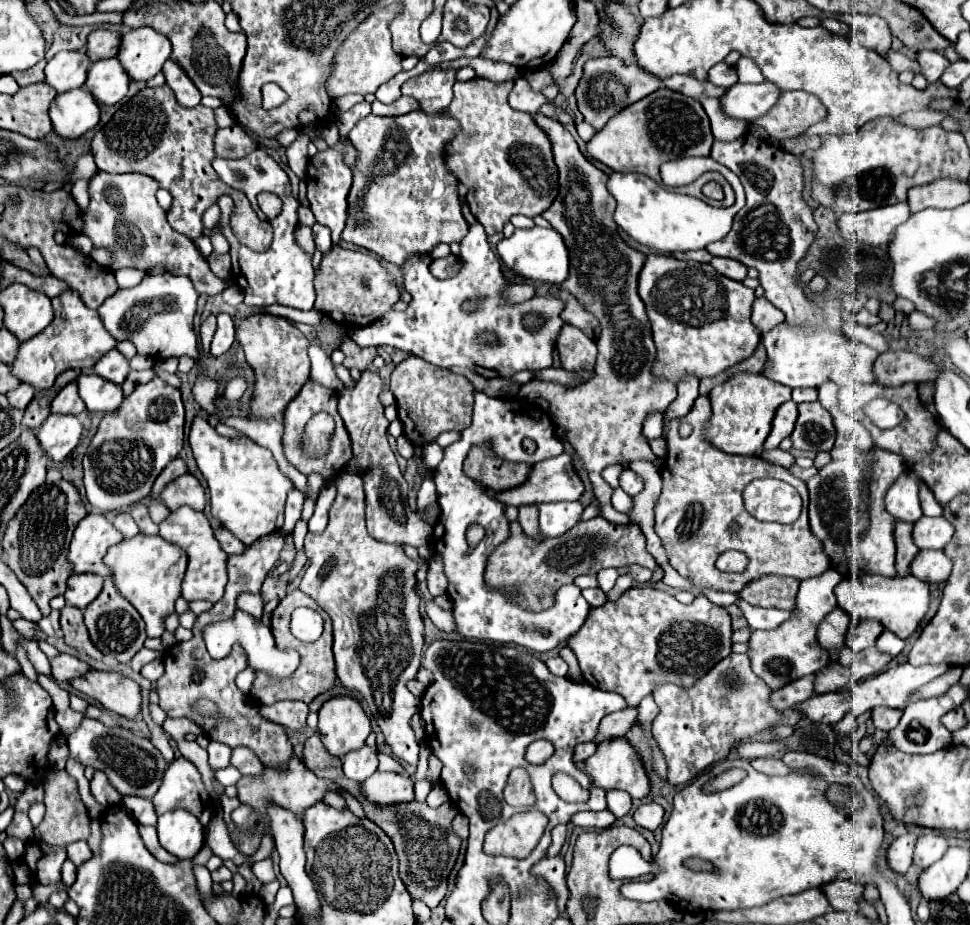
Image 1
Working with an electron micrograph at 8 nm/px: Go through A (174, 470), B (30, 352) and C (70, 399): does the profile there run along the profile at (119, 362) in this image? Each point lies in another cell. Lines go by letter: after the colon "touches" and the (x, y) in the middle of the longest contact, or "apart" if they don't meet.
A: apart
B: touches (99, 358)
C: apart

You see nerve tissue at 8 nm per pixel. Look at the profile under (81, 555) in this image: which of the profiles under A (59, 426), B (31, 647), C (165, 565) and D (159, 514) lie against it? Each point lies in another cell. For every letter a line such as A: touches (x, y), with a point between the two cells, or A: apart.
A: apart
B: apart
C: touches (105, 554)
D: apart

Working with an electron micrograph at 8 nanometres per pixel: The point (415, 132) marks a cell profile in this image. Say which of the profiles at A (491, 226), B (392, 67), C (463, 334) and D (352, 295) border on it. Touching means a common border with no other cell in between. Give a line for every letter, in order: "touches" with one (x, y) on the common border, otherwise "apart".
A: touches (448, 142)
B: apart
C: touches (413, 254)
D: touches (377, 257)

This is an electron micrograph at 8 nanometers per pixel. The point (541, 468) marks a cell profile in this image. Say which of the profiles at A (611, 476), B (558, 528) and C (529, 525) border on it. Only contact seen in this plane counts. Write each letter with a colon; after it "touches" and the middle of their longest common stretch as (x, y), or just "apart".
A: apart
B: touches (557, 501)
C: touches (528, 504)

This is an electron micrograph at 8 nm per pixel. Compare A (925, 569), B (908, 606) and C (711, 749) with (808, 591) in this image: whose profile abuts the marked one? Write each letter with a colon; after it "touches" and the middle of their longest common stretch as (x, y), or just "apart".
A: apart
B: touches (833, 592)
C: touches (757, 674)

